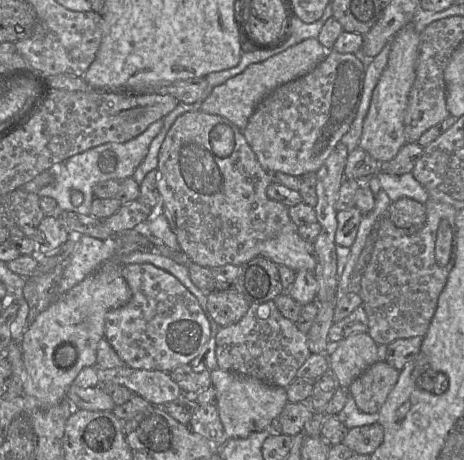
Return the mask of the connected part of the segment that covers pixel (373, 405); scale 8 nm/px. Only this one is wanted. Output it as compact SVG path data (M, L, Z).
M385 361L369 367L348 387L357 407L364 413L379 413L399 374L400 370Z

